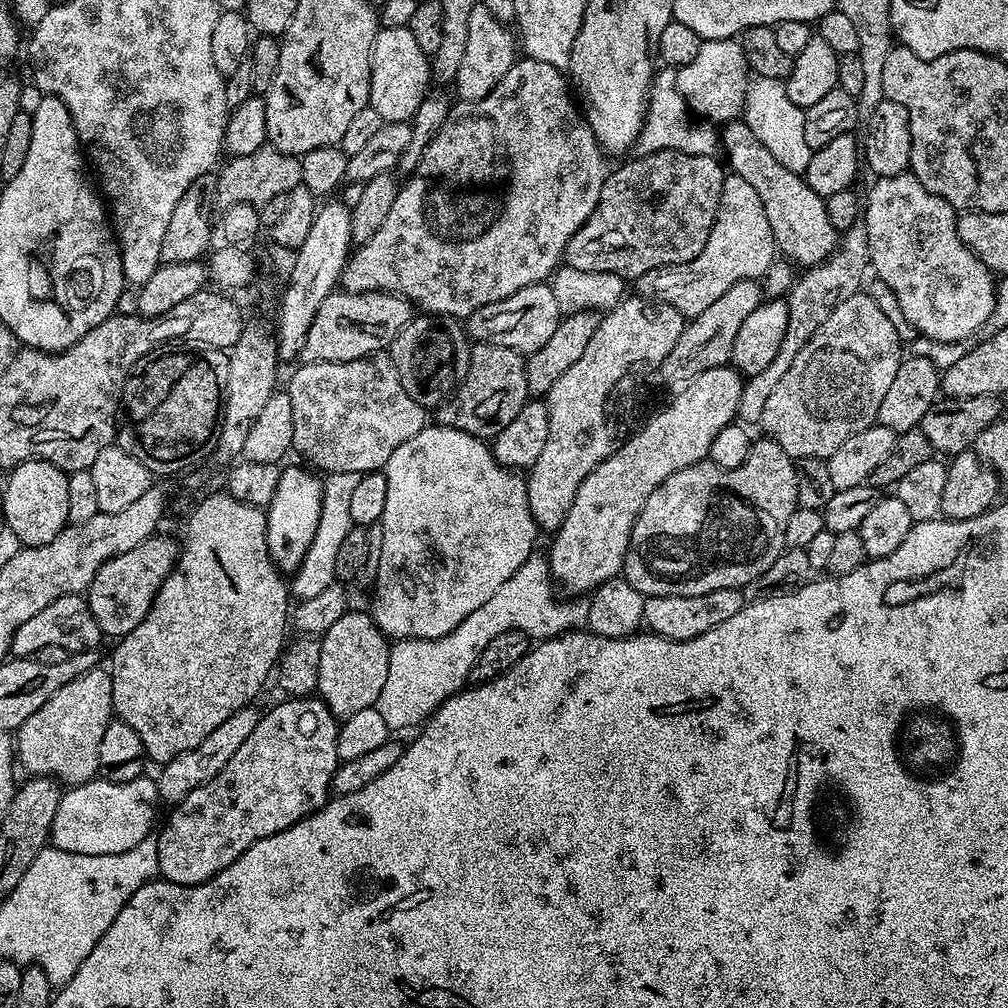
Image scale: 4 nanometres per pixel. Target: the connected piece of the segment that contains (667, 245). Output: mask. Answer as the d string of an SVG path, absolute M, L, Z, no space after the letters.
M658 150L657 152L646 152L635 157L637 160L628 160L621 168L616 168L607 173L602 186L602 194L598 194L598 206L586 218L586 222L570 238L570 242L564 251L563 263L574 270L594 270L595 272L605 272L606 274L618 274L626 282L635 282L642 274L646 274L655 268L664 268L667 264L681 264L690 262L702 254L702 246L706 246L706 238L712 229L712 220L716 216L716 208L720 204L722 194L722 182L726 175L726 168L723 163L719 164L716 156L695 156L686 154L682 150Z

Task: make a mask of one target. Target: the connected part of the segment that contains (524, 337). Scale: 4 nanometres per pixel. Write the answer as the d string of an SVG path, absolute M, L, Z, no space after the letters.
M545 282L531 284L518 290L518 294L510 294L510 298L502 298L502 302L474 310L474 314L466 318L466 332L475 343L506 346L506 350L531 354L546 346L554 330L558 330L561 319L562 313L551 283Z

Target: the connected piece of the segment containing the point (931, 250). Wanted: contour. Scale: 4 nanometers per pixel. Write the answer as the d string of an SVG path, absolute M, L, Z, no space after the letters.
M911 171L903 172L897 176L882 176L875 183L876 185L868 192L868 200L866 196L862 204L862 223L868 235L868 254L874 272L876 268L875 275L894 292L897 296L897 304L901 308L901 314L905 316L909 325L923 339L937 340L940 344L958 344L971 341L973 339L971 336L983 324L987 325L992 319L992 311L996 305L997 281L994 279L994 273L964 245L962 238L958 238L958 226L956 225L958 213L956 209L951 208L942 198L938 198L938 194L930 194L930 190L926 190L926 186L922 186L922 182L918 182L918 178L913 176Z

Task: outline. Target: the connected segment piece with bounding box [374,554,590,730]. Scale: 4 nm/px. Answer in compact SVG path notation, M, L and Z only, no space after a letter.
M533 554L530 558L526 558L526 562L522 562L522 566L518 566L518 570L514 570L514 574L510 574L510 578L506 578L506 582L502 582L502 586L498 590L494 590L493 596L486 602L482 602L482 606L478 606L478 610L474 610L474 614L469 614L466 618L462 618L462 622L458 622L458 626L454 626L454 630L450 630L450 634L446 634L442 638L430 638L429 640L397 640L388 649L390 654L390 670L386 670L386 682L382 685L382 694L376 699L375 707L382 714L382 719L386 721L389 730L396 728L412 728L423 725L424 721L440 707L443 700L461 691L469 683L472 667L478 658L478 654L482 654L482 650L486 650L486 646L490 646L490 642L494 642L494 638L498 638L498 634L506 634L506 630L522 630L522 634L528 636L529 641L539 642L541 640L549 640L555 636L560 636L564 632L575 632L577 630L587 629L588 619L590 618L590 602L587 598L564 598L568 600L559 600L556 597L557 589L554 587L552 578L552 570L548 567L548 558L544 554Z

